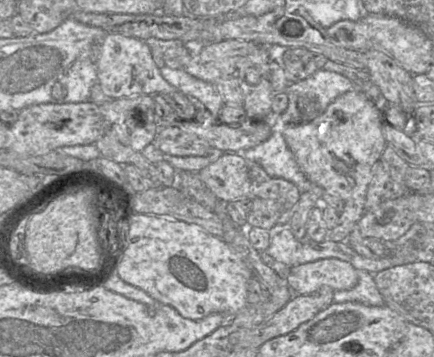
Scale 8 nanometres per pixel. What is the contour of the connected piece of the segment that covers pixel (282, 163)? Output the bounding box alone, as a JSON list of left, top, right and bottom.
[242,127,325,204]

